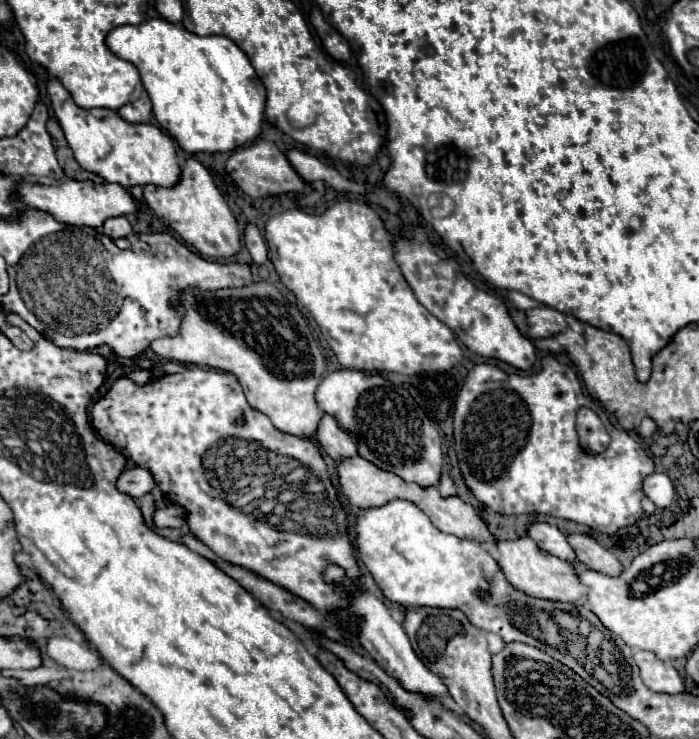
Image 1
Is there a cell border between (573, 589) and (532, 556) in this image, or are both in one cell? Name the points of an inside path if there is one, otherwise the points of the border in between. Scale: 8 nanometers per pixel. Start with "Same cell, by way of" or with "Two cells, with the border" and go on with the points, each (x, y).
Same cell, by way of (547, 578)

